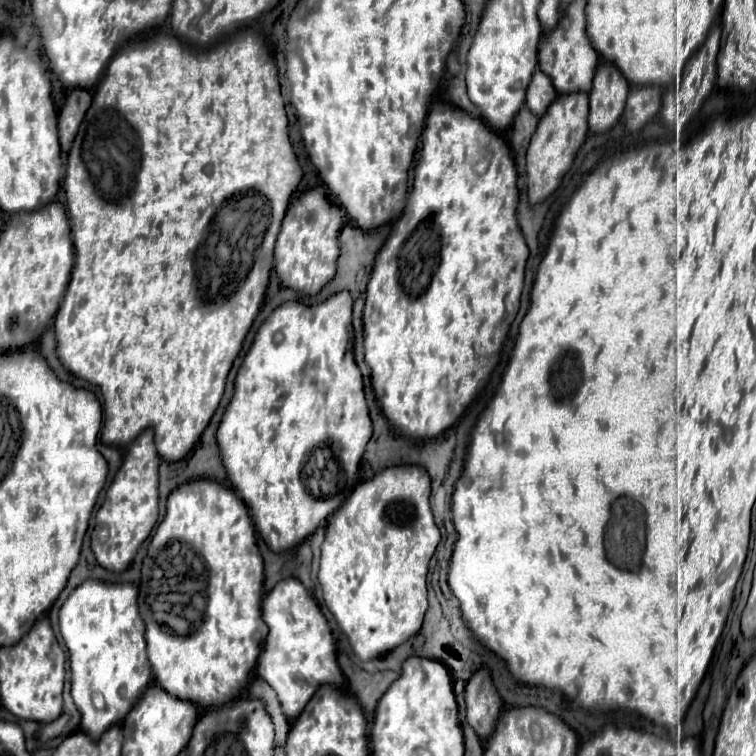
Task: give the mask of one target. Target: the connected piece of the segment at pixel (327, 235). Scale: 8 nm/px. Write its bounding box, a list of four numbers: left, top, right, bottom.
[275,186,345,296]

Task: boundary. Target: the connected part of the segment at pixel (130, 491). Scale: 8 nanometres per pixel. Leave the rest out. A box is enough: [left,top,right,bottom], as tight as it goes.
[91,430,161,572]

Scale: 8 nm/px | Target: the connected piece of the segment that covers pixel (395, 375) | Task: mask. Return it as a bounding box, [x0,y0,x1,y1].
[363,104,529,440]

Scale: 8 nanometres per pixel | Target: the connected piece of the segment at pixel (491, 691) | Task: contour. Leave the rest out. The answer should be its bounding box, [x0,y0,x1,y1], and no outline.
[465,668,503,740]

